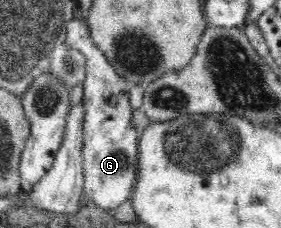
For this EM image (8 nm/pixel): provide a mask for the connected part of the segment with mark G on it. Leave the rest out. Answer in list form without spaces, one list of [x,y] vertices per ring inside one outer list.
[[[73,19],[67,26],[66,40],[68,47],[74,48],[82,52],[85,57],[86,71],[83,81],[83,101],[86,106],[86,121],[84,121],[84,145],[82,152],[82,168],[84,169],[82,197],[90,199],[102,209],[116,210],[117,207],[130,200],[134,185],[139,179],[140,174],[140,133],[134,128],[132,123],[132,115],[134,108],[130,106],[131,86],[124,76],[118,74],[118,70],[112,66],[110,60],[106,58],[104,51],[93,41],[91,37],[91,29],[86,19]]]

